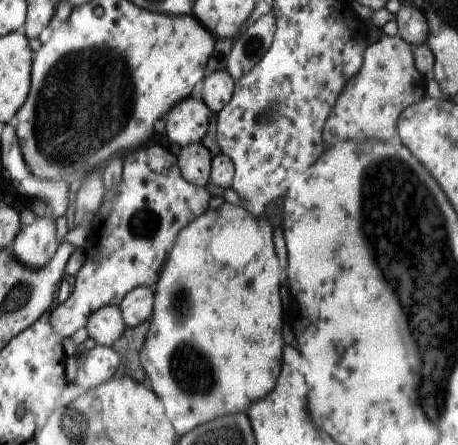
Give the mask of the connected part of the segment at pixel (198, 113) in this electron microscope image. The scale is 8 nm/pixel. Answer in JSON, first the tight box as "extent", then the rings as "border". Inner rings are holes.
{"extent":[165,99,210,147],"border":[[[185,99],[166,115],[165,133],[170,141],[180,147],[200,143],[208,131],[210,109],[202,101]]]}

